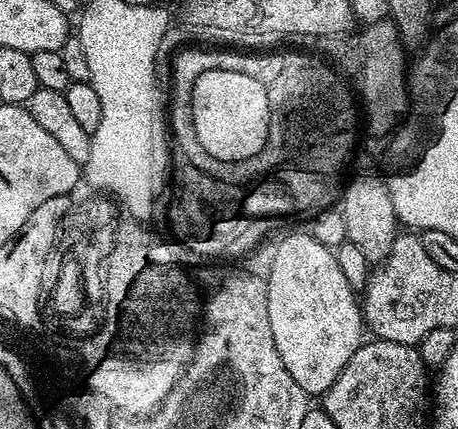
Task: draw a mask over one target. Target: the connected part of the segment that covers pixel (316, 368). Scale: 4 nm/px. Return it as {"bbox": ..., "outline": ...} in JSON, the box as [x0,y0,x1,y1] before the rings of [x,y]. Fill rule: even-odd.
{"bbox":[265,234,364,396],"outline":[[[310,234],[288,235],[275,248],[270,274],[267,273],[265,279],[268,288],[268,320],[272,323],[276,352],[280,352],[284,368],[288,368],[292,380],[304,388],[307,396],[321,396],[328,388],[332,388],[332,380],[344,372],[344,364],[352,360],[352,352],[356,352],[356,348],[364,341],[362,307],[356,291],[348,284],[344,272],[340,272],[340,264],[336,264],[333,249]]]}

